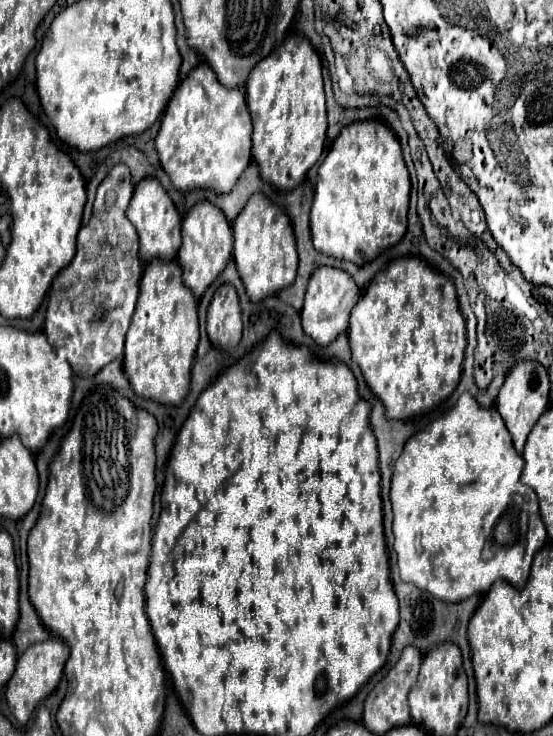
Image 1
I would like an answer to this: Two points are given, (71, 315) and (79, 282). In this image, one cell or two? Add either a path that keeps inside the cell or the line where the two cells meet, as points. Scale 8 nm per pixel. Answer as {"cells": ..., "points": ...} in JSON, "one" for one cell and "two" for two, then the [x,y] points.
{"cells":"one","points":[[65,309]]}

